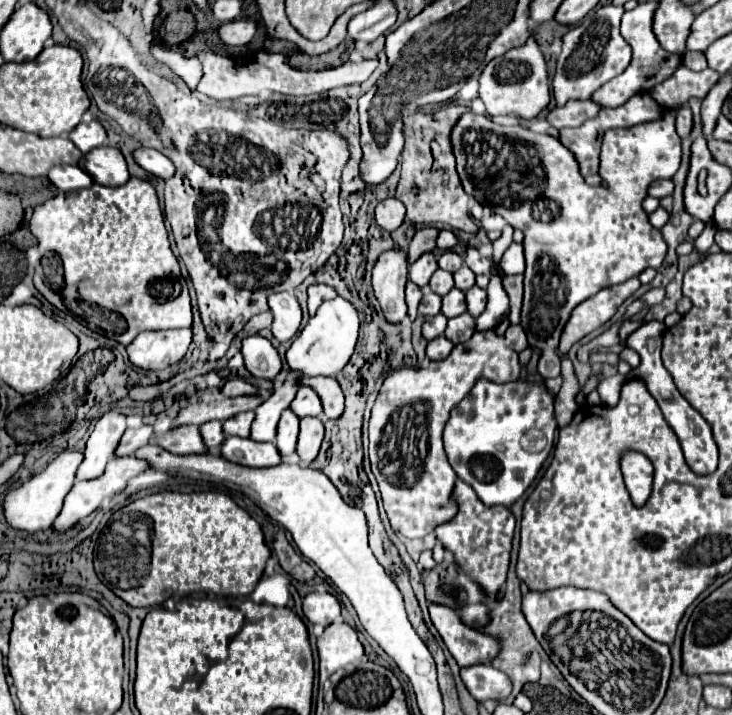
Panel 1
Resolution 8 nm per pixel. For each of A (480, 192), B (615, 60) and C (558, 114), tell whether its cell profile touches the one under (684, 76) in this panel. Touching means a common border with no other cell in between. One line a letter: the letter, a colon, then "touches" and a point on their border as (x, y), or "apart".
A: touches (661, 83)
B: apart
C: apart

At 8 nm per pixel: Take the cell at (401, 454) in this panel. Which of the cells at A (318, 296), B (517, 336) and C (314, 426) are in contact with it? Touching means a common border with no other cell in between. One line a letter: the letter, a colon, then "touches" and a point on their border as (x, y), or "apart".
A: apart
B: touches (508, 346)
C: apart

